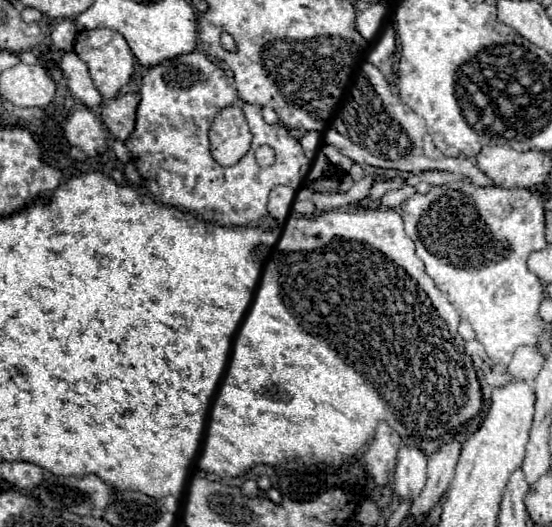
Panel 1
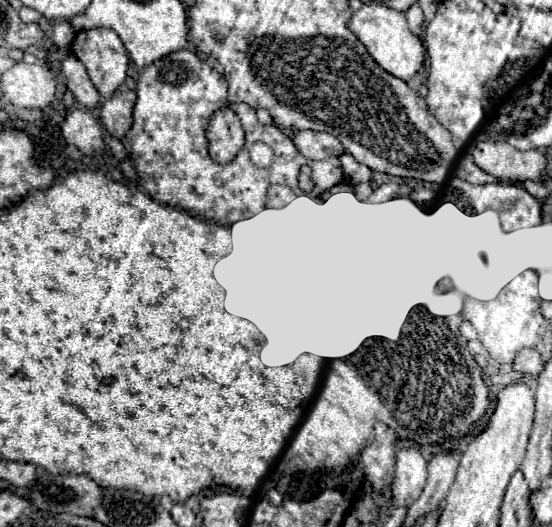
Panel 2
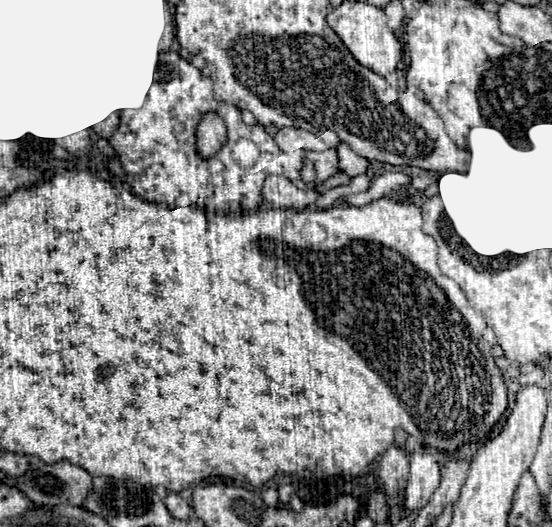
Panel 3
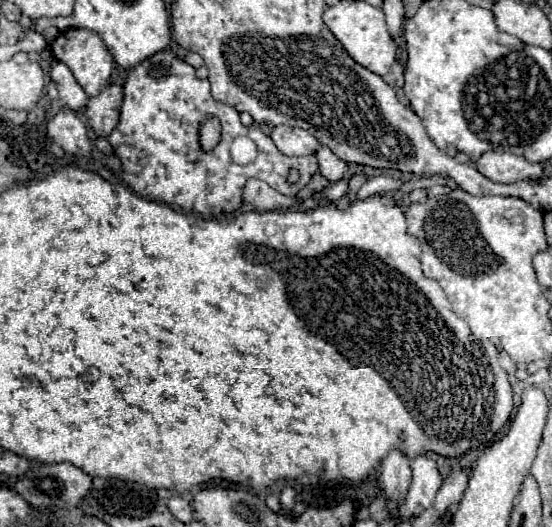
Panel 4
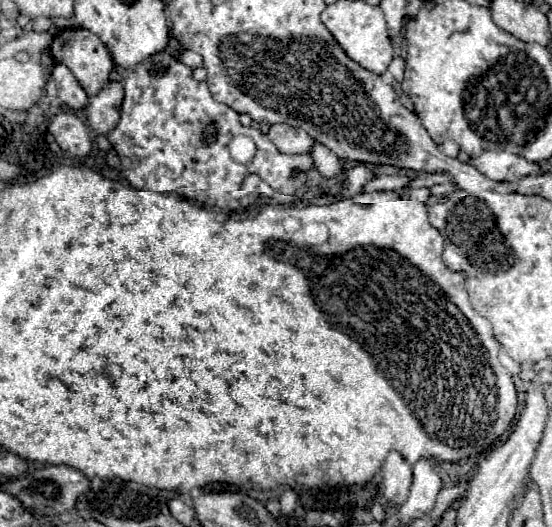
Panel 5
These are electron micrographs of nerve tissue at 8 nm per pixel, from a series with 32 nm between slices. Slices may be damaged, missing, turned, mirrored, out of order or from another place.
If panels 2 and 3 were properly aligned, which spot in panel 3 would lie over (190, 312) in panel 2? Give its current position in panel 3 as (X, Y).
(186, 302)

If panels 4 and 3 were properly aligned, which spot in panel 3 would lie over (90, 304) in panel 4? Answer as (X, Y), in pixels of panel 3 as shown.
(108, 299)

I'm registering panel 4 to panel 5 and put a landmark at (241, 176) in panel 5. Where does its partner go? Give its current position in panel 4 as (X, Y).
(242, 177)

